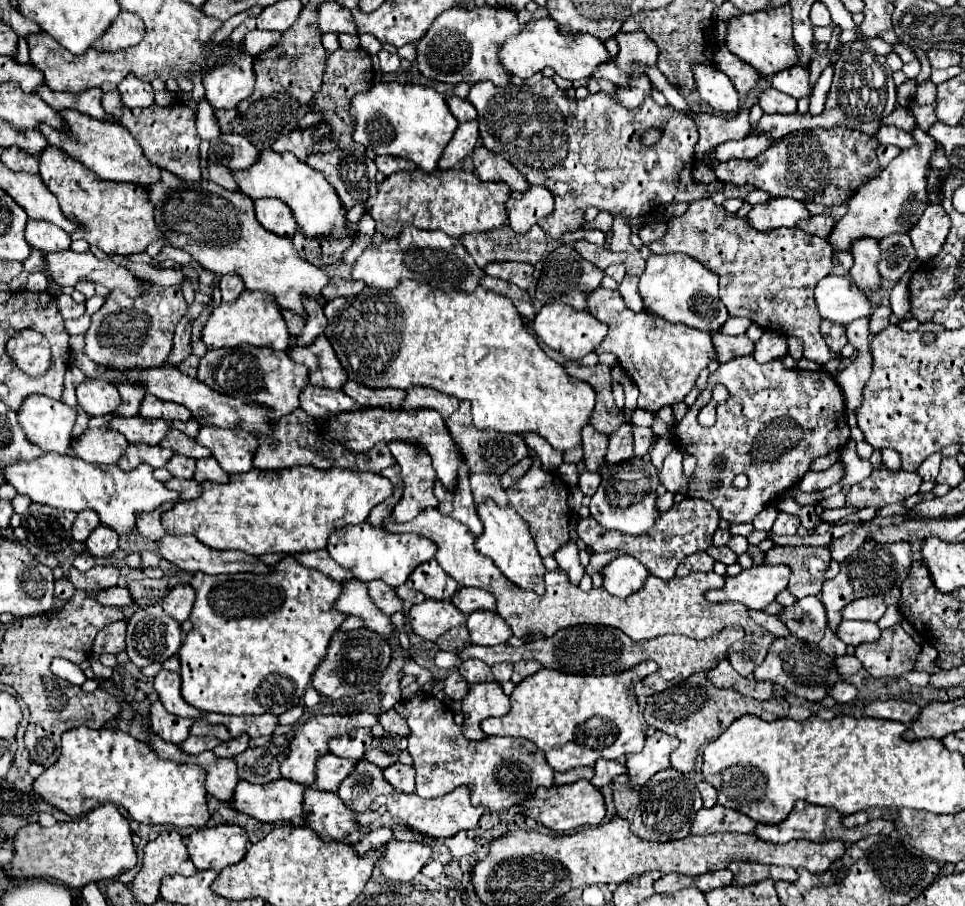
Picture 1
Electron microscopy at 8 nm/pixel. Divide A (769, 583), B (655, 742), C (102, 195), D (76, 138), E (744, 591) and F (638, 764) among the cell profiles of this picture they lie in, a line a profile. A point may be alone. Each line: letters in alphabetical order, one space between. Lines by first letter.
A E
B F
C
D

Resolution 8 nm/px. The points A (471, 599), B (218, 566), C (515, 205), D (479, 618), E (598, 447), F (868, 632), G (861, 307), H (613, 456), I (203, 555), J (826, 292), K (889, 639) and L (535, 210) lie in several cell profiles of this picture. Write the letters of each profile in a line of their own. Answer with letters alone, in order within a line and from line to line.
A
B I
C L
D
E
F
G J
H
K

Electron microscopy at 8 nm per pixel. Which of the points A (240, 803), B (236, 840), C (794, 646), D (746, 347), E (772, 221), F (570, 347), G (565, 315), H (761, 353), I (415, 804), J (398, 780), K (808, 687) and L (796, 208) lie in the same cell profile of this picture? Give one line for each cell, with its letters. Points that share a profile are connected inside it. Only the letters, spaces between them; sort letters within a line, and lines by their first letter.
A
B
C K
D
E L
F G
H
I
J

